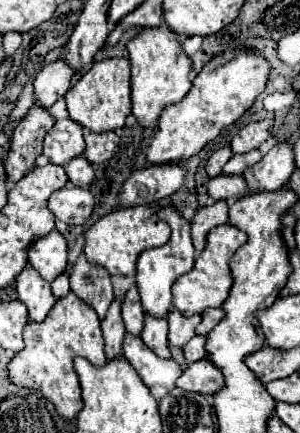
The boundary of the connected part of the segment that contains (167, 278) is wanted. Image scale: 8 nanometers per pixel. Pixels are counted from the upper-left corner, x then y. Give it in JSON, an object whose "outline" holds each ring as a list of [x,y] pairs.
{"outline":[[[154,204],[154,208],[158,210],[156,216],[162,218],[172,234],[170,234],[170,242],[166,242],[164,246],[158,246],[158,248],[150,248],[150,250],[144,250],[138,258],[138,272],[136,272],[136,284],[138,284],[138,292],[140,292],[140,298],[142,298],[142,306],[144,306],[144,312],[148,314],[154,314],[154,316],[166,316],[168,310],[170,310],[170,300],[172,300],[172,284],[178,276],[186,274],[192,266],[194,266],[194,246],[192,246],[192,234],[190,234],[190,222],[178,212],[178,208],[174,208],[172,204]]]}

